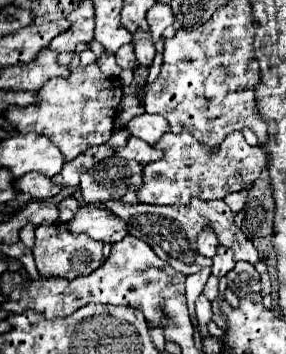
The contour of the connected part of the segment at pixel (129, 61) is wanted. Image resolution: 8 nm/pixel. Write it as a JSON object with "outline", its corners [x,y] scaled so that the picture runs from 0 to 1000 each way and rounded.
{"outline":[[[427,127],[427,133],[406,144],[406,178],[413,178],[413,189],[427,189],[427,195],[476,195],[476,189],[483,189],[462,127]]]}

